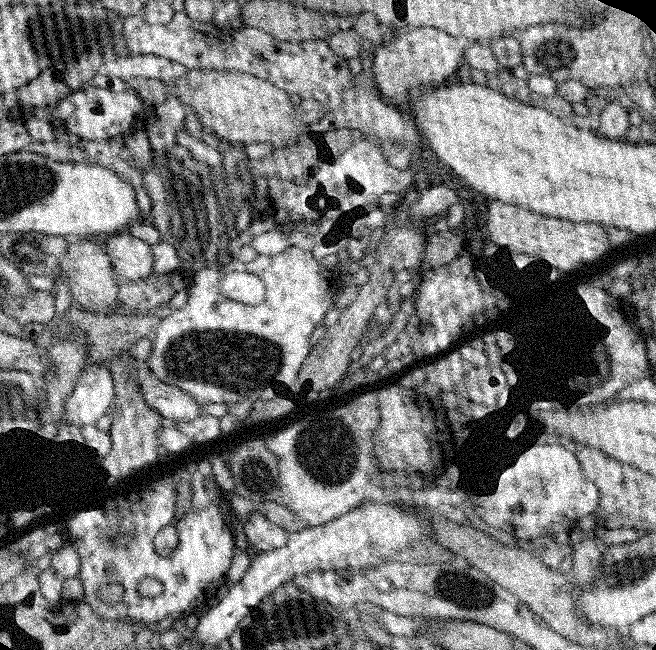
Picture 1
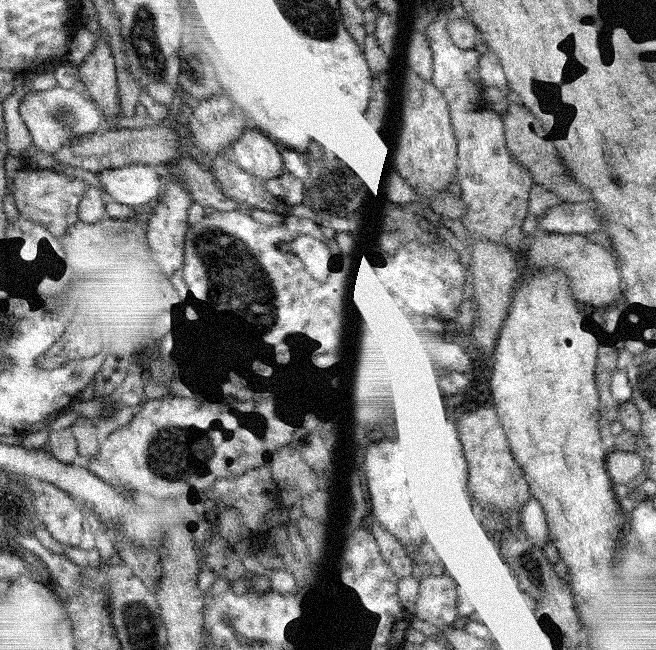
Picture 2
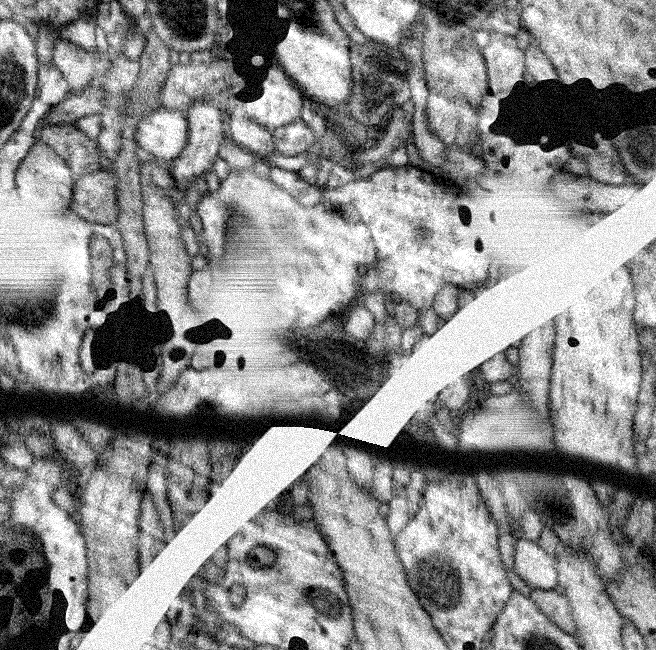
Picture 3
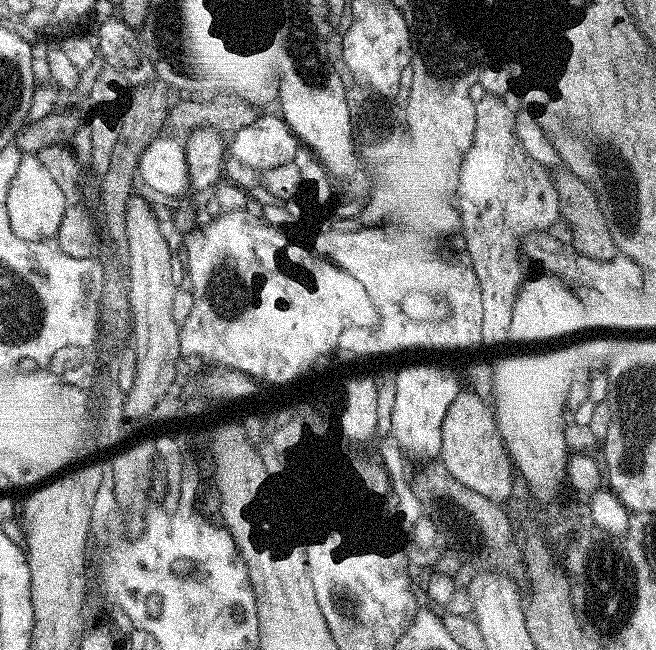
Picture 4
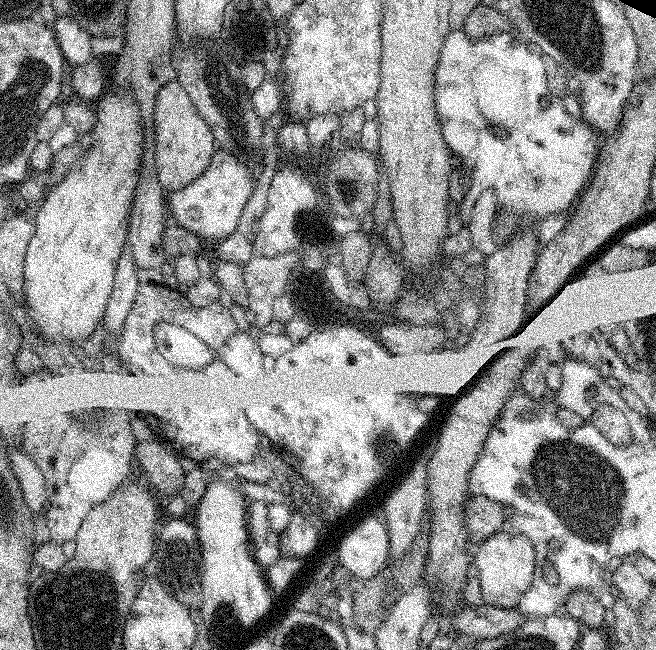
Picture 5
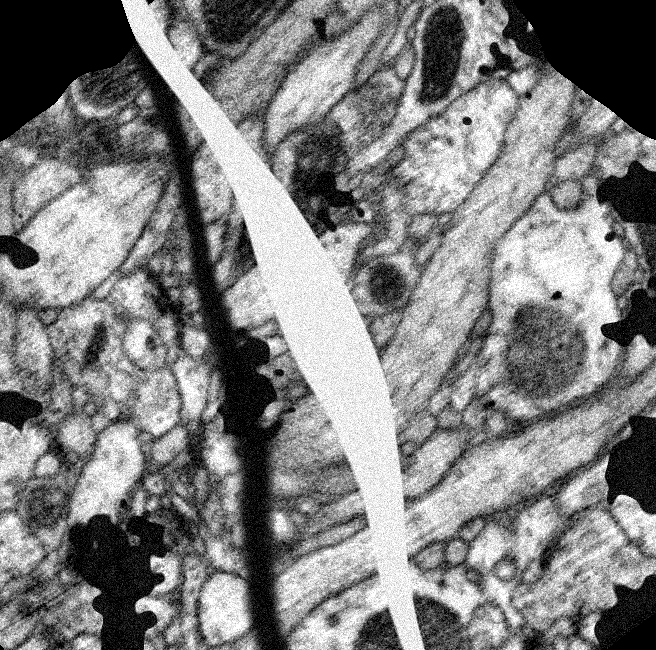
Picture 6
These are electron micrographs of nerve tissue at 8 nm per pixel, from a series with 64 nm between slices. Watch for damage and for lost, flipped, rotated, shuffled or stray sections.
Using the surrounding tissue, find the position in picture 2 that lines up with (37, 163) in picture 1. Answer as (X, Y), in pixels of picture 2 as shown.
(332, 9)

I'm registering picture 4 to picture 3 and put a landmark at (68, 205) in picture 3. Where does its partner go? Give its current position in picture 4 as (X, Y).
(58, 238)

